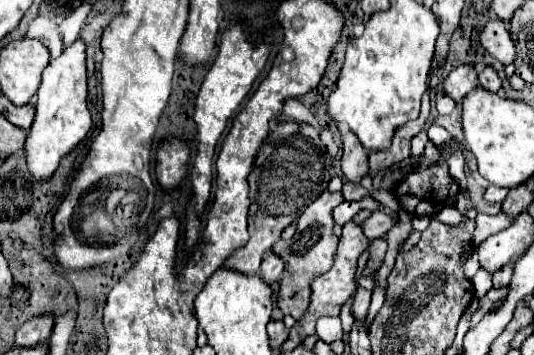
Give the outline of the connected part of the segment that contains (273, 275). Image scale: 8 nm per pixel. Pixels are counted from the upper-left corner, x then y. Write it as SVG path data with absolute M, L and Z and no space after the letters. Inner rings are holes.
M267 253L265 259L263 259L263 263L261 263L259 277L265 279L265 283L271 283L271 285L273 285L273 283L279 279L281 271L283 271L283 261L281 261L281 257L277 257L277 255L273 255L273 253Z

